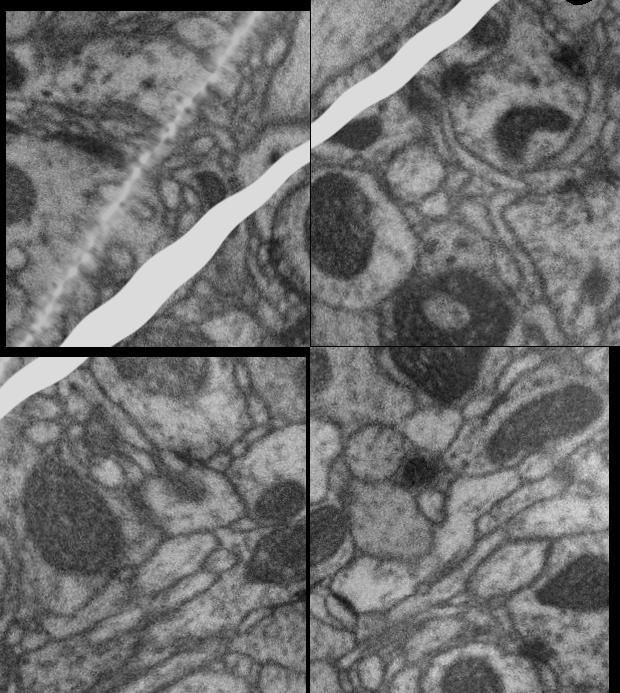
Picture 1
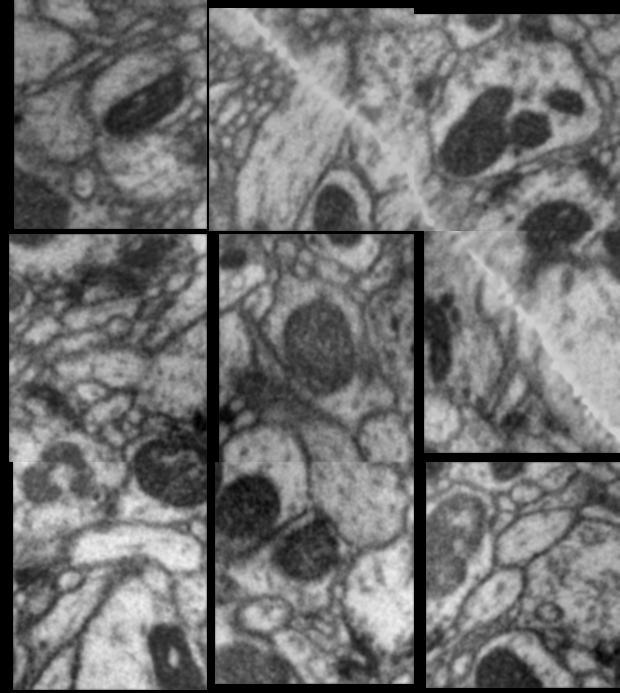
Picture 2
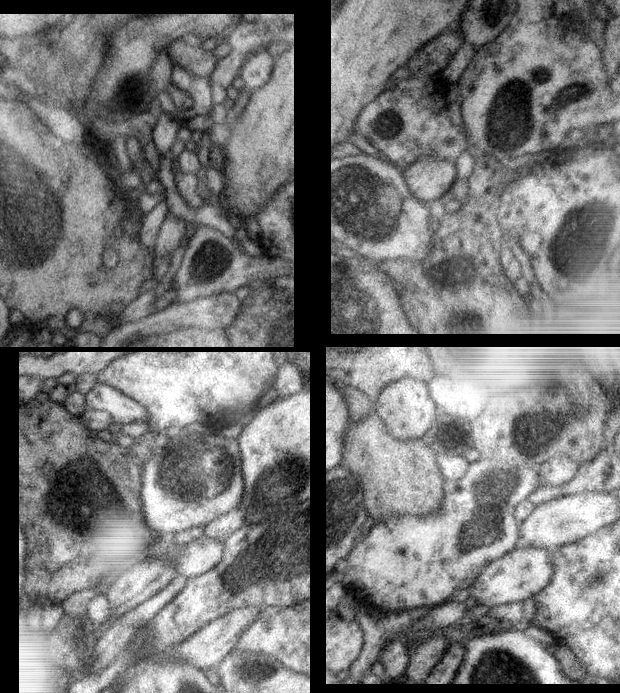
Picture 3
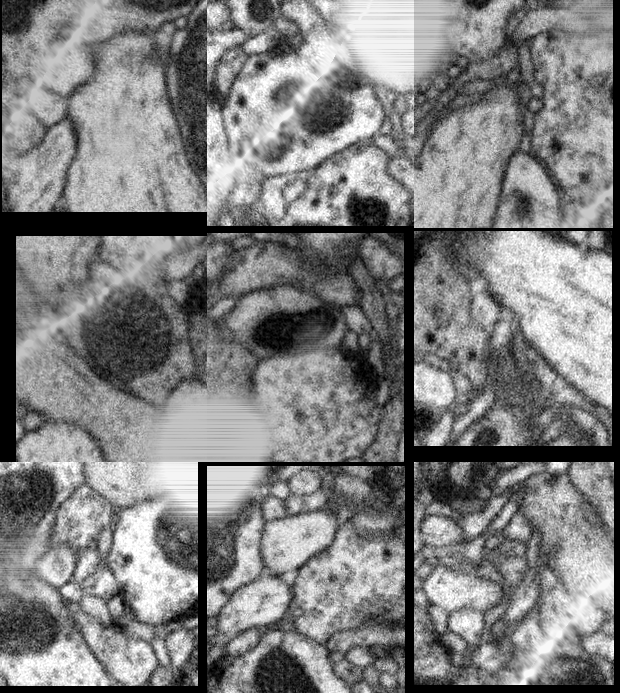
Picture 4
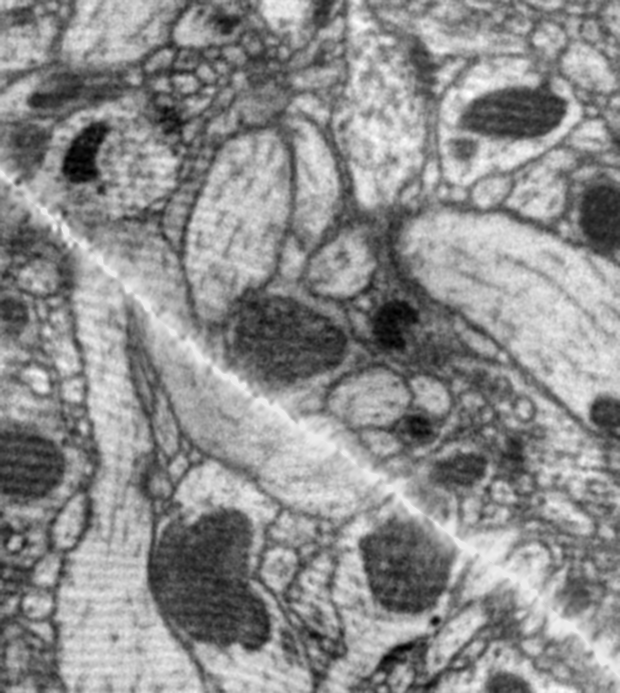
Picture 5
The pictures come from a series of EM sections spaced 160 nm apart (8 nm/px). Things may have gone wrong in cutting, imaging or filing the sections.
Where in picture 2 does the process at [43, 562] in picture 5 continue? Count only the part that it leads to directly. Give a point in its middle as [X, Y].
[168, 547]

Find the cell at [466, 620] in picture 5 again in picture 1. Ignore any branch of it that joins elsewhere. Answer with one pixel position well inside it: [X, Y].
[513, 566]

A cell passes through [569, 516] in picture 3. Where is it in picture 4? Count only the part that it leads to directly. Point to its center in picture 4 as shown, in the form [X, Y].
[287, 543]

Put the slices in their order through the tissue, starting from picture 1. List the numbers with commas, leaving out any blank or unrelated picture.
1, 3, 2, 4, 5

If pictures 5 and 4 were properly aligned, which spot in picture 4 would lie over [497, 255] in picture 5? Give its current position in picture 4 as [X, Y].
[506, 236]

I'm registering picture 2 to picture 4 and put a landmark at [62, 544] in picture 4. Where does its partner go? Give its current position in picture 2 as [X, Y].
[284, 578]

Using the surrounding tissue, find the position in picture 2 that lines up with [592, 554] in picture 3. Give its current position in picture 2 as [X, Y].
[577, 554]

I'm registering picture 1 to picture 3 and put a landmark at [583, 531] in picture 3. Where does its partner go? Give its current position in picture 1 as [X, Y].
[548, 537]

